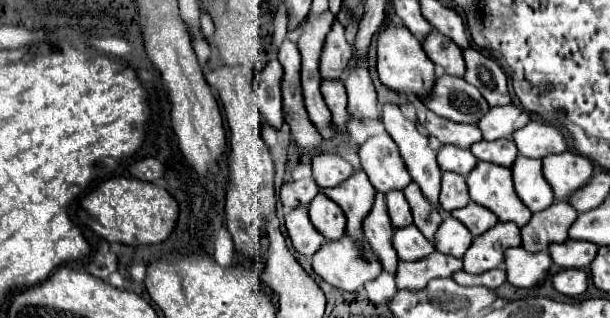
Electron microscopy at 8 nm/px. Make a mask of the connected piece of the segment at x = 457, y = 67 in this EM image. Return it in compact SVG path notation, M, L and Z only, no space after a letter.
M433 31L425 43L423 43L429 59L435 65L441 65L445 69L447 75L455 75L455 77L463 77L465 75L465 61L463 61L463 53L461 49L449 41L445 35Z

